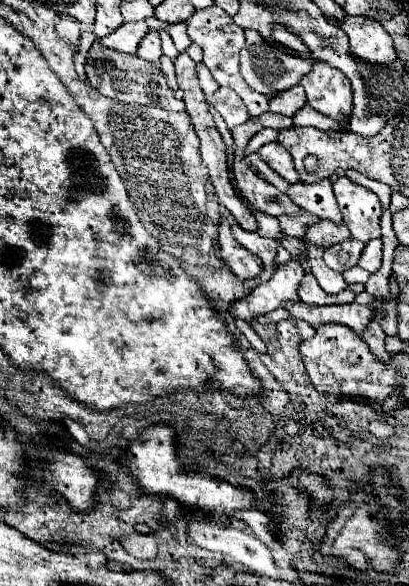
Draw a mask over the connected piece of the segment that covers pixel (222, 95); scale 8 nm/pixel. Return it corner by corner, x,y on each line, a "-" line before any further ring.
219,88
215,94
209,96
209,104
225,118
229,128
249,120
247,106
243,106
243,100
231,88

